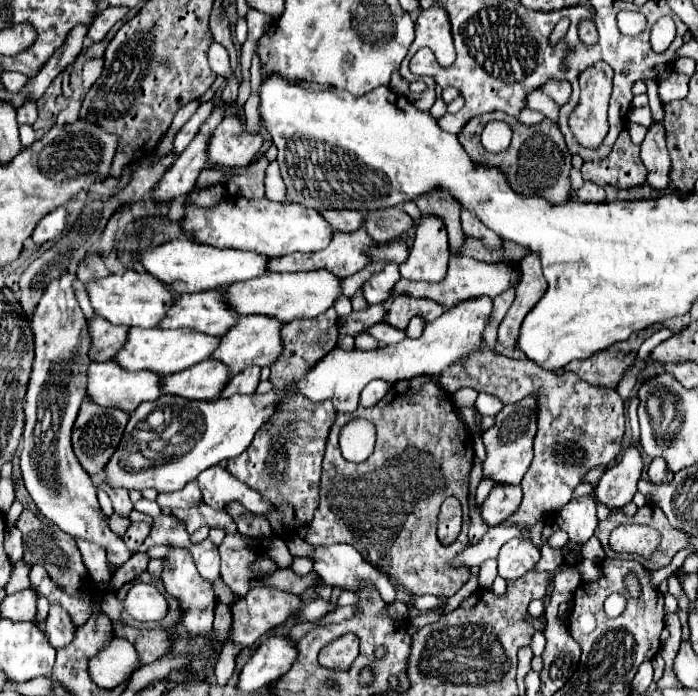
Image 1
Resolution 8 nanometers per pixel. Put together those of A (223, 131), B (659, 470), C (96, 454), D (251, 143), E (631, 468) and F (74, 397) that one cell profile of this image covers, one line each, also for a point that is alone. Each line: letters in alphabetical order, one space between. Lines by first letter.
A D
B
C
E
F

